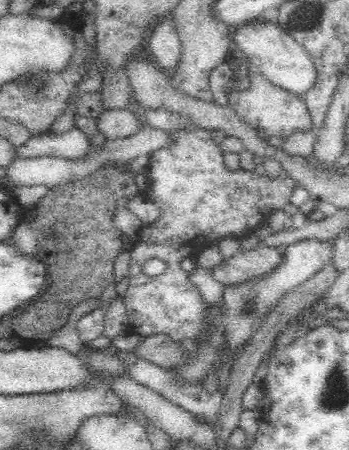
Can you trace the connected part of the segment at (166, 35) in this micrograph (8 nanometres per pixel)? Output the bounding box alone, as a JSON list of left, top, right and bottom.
[149,18,179,71]

